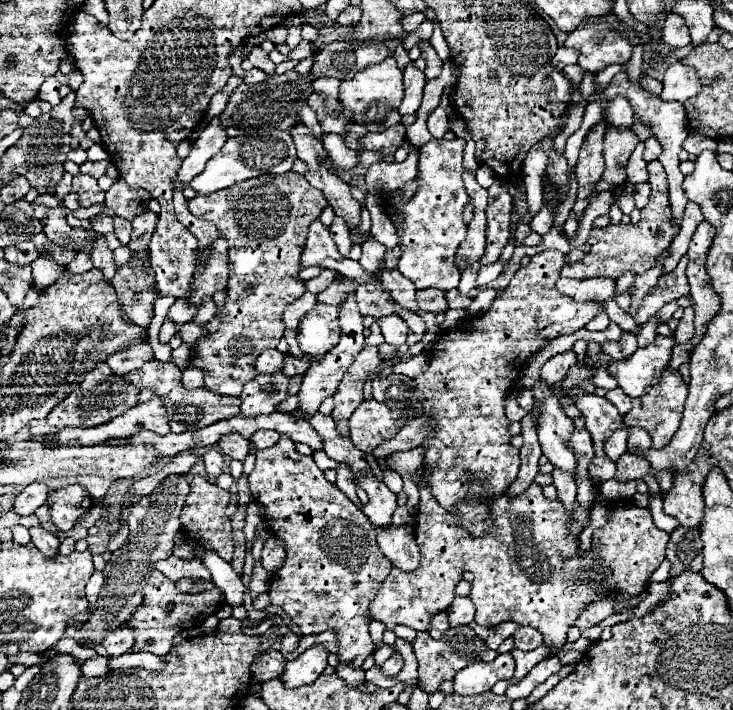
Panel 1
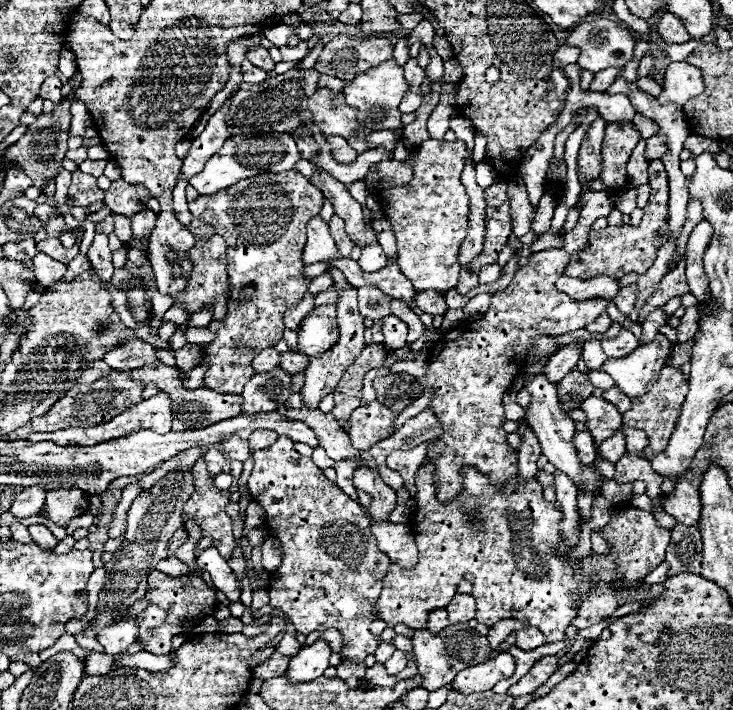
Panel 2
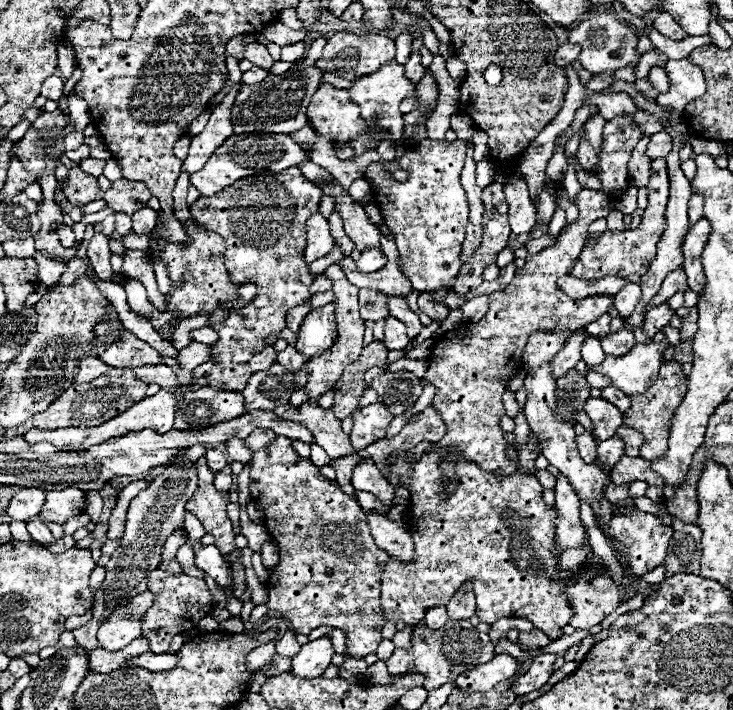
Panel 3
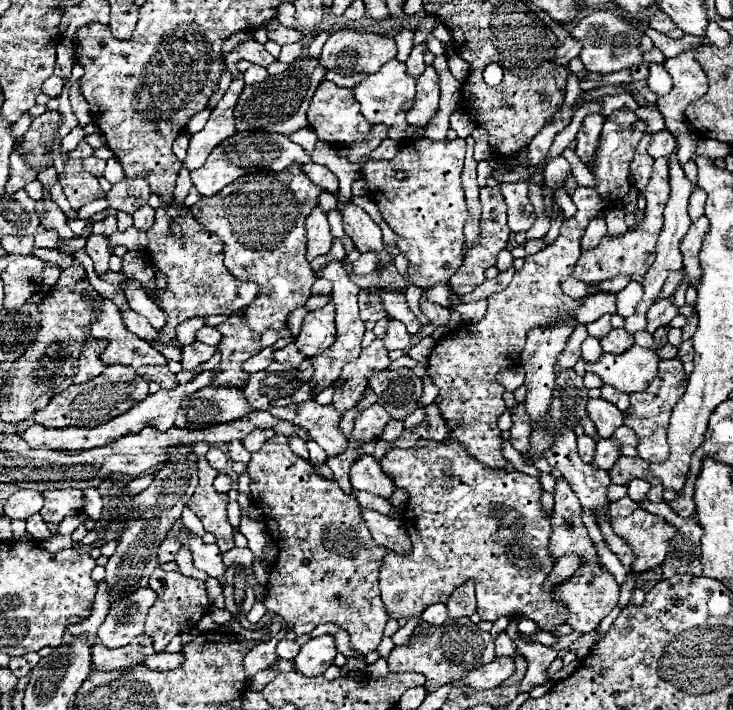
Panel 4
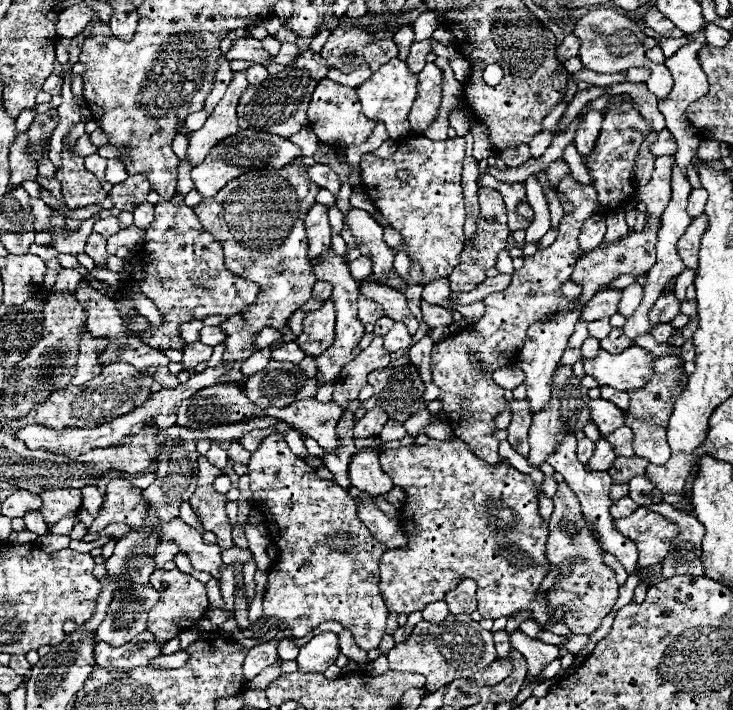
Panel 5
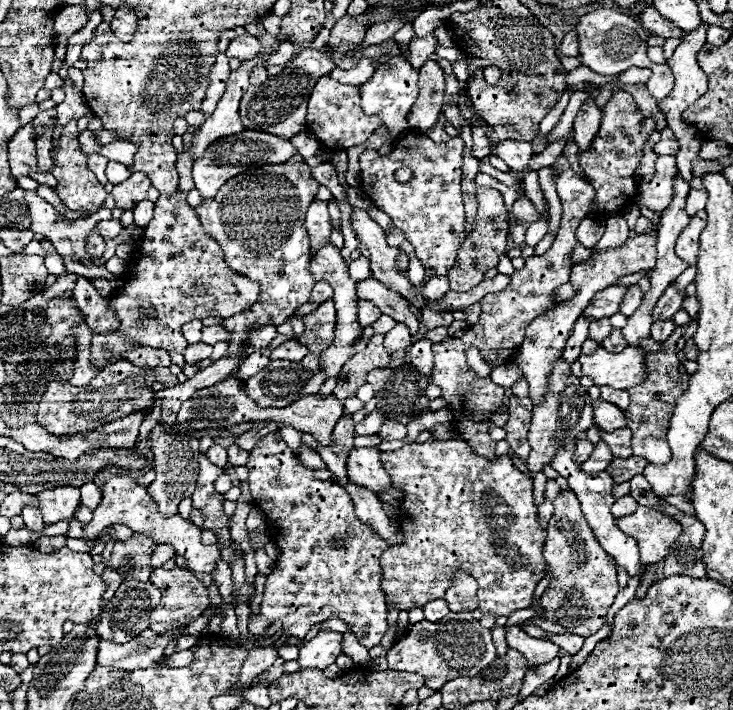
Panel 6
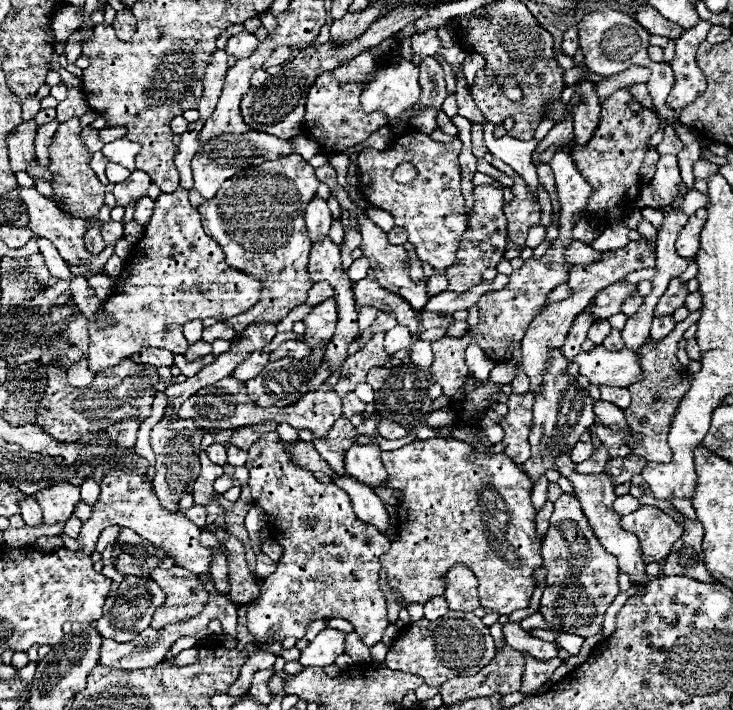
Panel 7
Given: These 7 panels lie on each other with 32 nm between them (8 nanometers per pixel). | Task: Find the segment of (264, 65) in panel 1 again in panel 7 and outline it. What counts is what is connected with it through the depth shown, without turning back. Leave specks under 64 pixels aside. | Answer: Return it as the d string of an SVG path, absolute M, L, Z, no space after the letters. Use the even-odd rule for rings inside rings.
M242 32L242 34L236 34L232 38L226 40L226 52L240 58L240 56L250 56L254 50L256 50L256 36L250 34L250 32Z

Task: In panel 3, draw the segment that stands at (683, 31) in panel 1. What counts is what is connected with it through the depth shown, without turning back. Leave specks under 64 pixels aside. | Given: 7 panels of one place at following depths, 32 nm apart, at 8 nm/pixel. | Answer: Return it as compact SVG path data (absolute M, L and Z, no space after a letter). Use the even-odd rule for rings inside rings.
M658 12L658 16L656 16L654 22L652 22L652 28L656 28L660 34L664 34L664 36L668 36L668 38L672 38L672 40L682 40L682 38L688 36L688 34L672 20L672 16L668 16L666 12Z

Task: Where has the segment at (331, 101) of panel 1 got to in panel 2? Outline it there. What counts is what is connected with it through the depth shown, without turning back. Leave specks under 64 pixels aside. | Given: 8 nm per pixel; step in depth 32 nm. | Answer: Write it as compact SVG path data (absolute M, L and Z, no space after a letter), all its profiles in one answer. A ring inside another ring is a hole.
M322 76L322 78L318 80L318 88L332 88L332 92L340 90L342 86L346 86L346 80L338 80L338 78L334 78L334 76Z

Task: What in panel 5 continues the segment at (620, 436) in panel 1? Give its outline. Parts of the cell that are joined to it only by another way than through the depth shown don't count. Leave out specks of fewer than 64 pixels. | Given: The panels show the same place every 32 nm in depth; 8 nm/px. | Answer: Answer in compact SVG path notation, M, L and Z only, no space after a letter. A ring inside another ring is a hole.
M598 440L592 458L584 466L586 466L586 470L592 470L592 472L604 472L612 466L614 458L616 458L616 454L614 454L612 446L606 440Z

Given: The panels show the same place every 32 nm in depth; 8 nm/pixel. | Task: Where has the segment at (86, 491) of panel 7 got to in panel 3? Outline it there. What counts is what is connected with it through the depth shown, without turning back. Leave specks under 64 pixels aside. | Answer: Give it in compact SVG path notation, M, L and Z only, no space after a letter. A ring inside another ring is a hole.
M86 490L86 510L84 510L92 522L98 522L100 520L100 514L102 514L102 498L98 492L94 490Z

